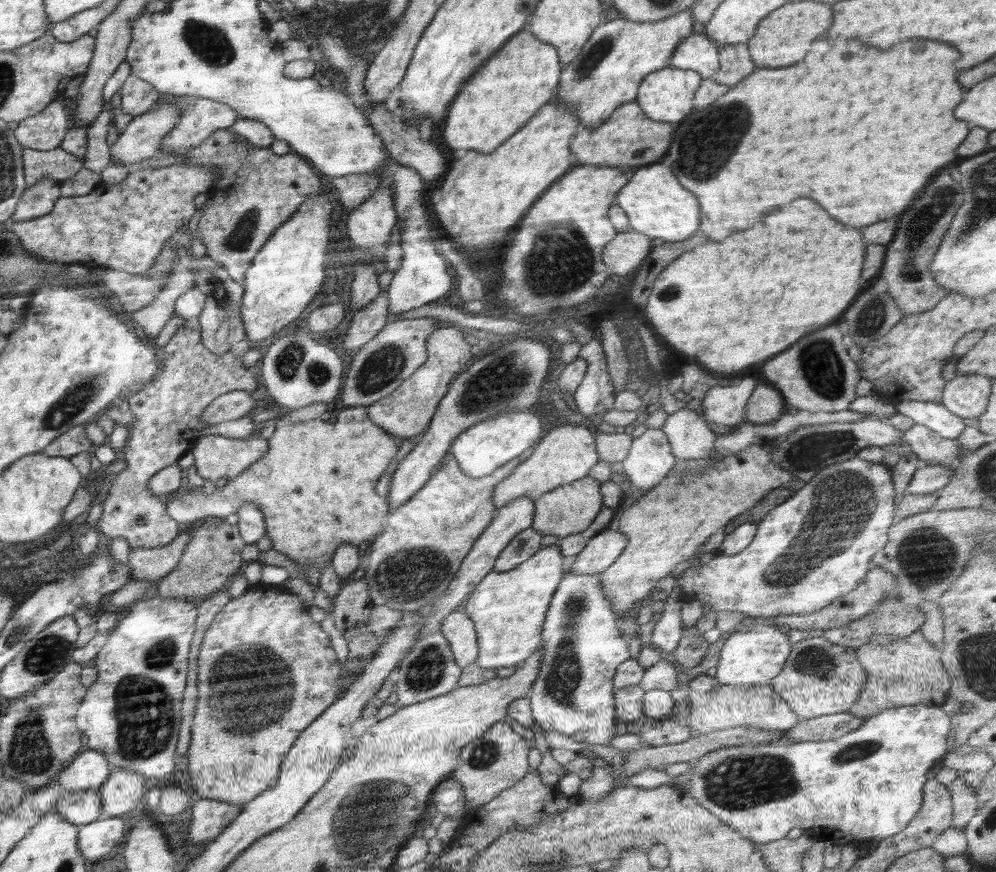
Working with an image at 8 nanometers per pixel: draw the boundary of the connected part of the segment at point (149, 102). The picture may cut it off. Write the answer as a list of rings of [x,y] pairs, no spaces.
[[[132,74],[128,75],[121,90],[122,109],[118,112],[129,114],[131,117],[140,116],[150,110],[161,96],[150,82],[144,82]]]

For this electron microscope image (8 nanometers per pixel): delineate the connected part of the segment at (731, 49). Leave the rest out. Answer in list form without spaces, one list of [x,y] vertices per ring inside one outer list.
[[[744,43],[719,47],[719,65],[712,79],[729,87],[747,78],[757,68]]]

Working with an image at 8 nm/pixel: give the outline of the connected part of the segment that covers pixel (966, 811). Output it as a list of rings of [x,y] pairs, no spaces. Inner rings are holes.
[[[961,775],[951,785],[951,804],[953,805],[953,819],[951,826],[954,828],[965,828],[968,821],[977,811],[976,791],[970,788]]]

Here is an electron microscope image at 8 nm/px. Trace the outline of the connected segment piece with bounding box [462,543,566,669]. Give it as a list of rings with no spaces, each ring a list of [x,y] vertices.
[[[559,545],[542,547],[538,552],[516,569],[508,572],[495,572],[486,574],[484,578],[474,587],[474,590],[467,596],[462,610],[474,623],[477,634],[477,645],[479,648],[478,658],[475,660],[482,668],[498,669],[501,666],[519,666],[534,651],[541,646],[541,632],[545,621],[548,605],[552,595],[562,580],[564,571],[564,556],[560,552]]]

